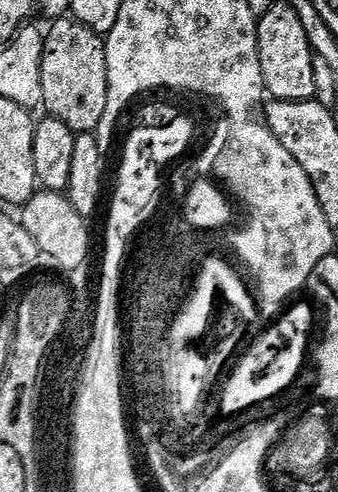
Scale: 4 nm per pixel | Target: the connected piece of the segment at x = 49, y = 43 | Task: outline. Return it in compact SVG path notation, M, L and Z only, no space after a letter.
M59 16L54 19L51 27L46 27L41 56L41 92L46 113L53 118L60 118L76 135L90 134L98 131L101 120L105 116L105 108L109 104L107 89L107 48L104 39L76 18Z

